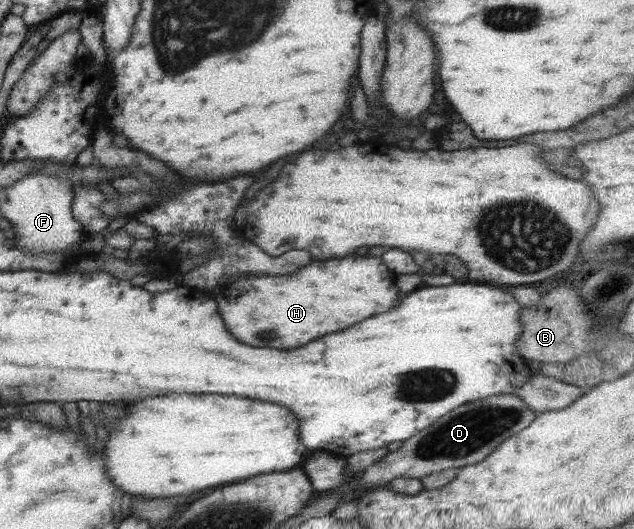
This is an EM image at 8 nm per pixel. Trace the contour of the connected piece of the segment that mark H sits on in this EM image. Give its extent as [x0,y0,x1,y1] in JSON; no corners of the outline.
[214,256,398,350]

